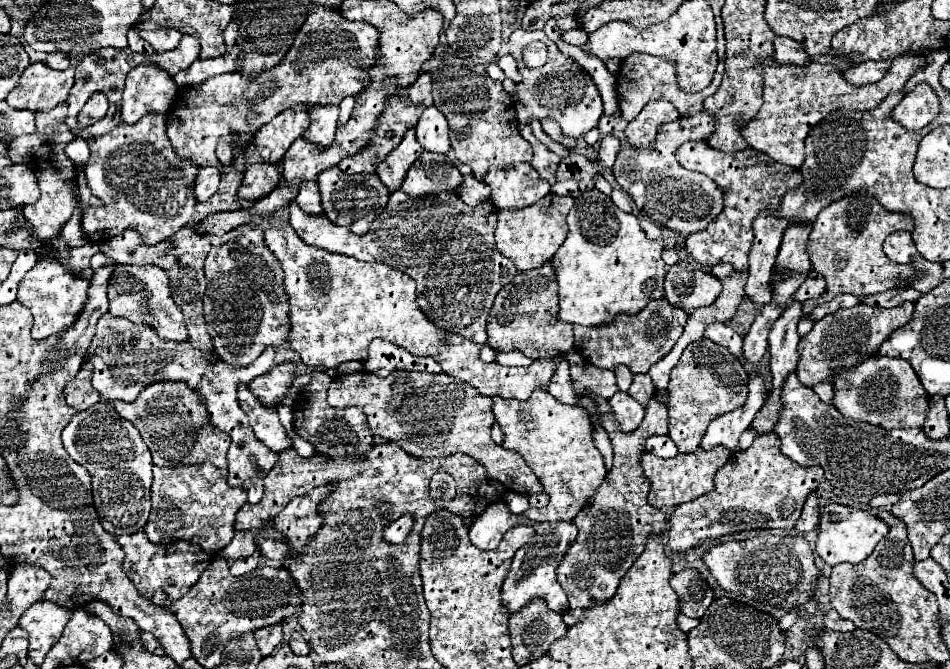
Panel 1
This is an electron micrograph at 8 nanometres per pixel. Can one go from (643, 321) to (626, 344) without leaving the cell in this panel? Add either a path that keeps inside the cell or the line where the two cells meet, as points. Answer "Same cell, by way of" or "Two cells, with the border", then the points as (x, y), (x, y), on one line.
Same cell, by way of (639, 336)

